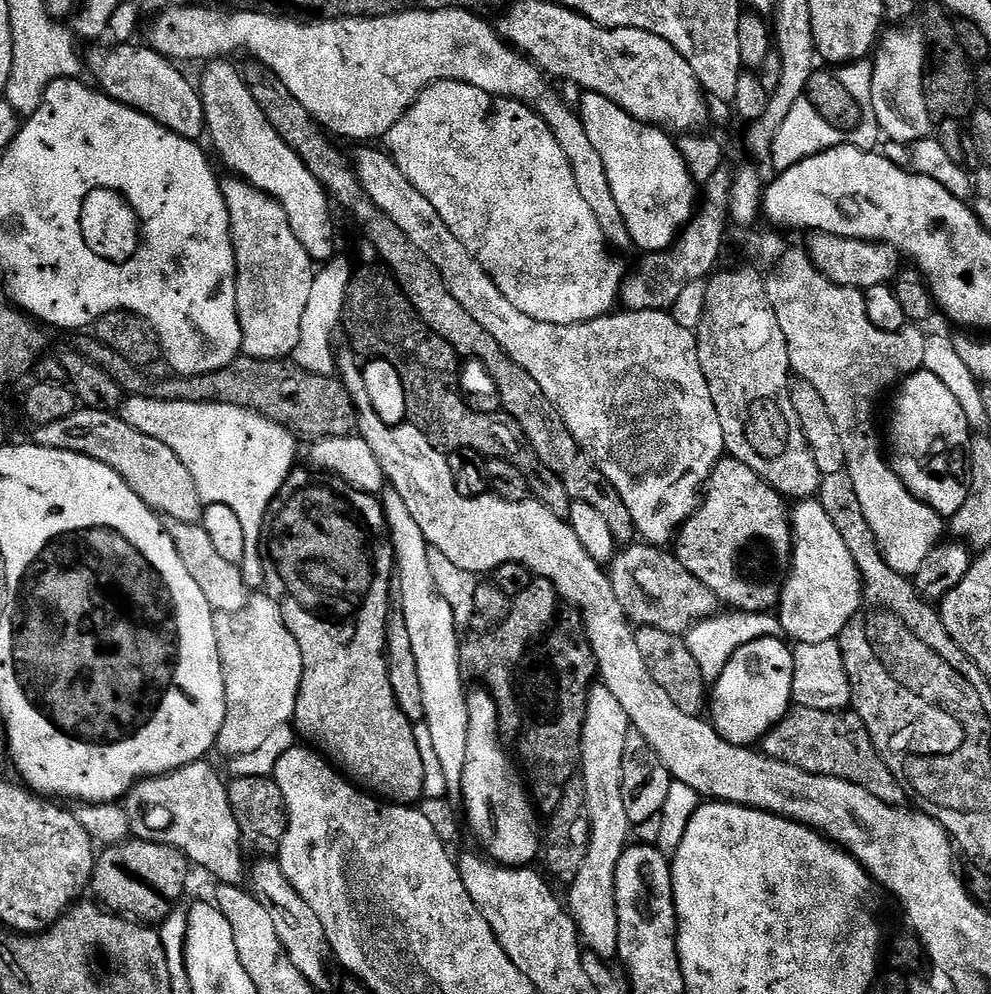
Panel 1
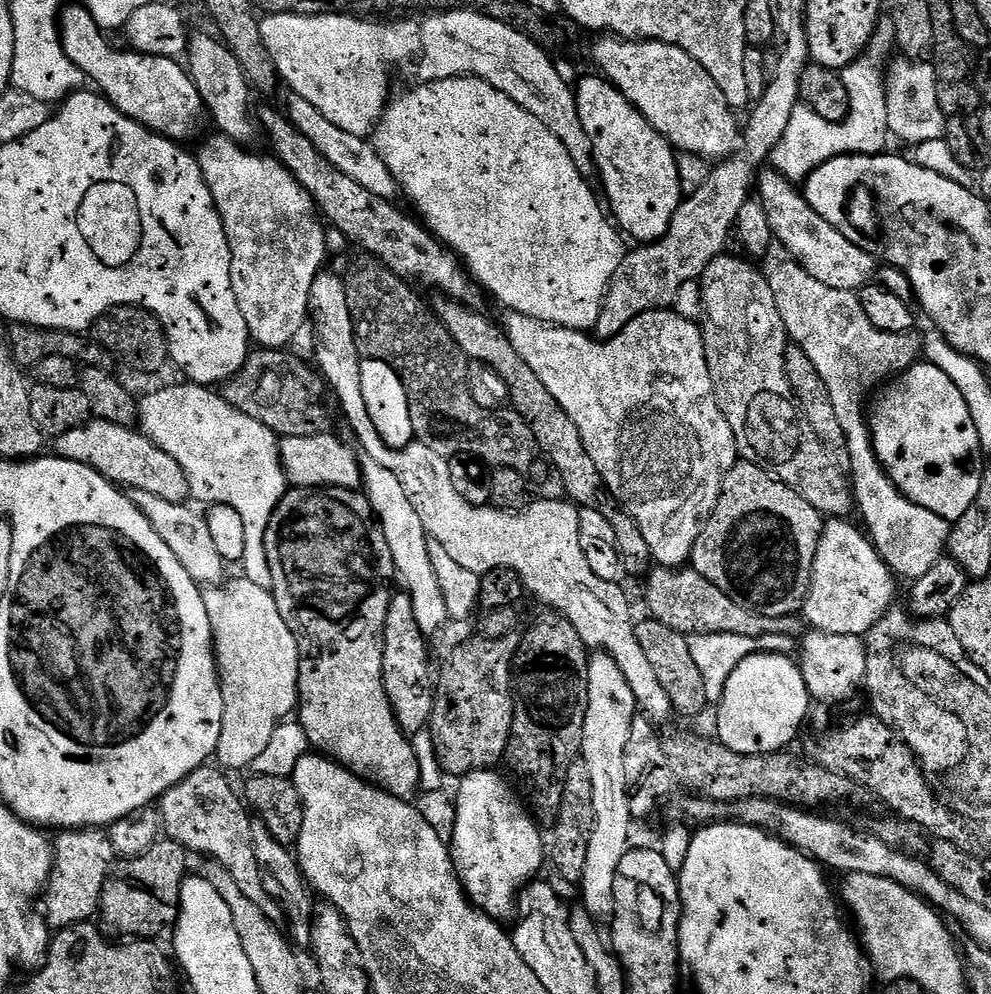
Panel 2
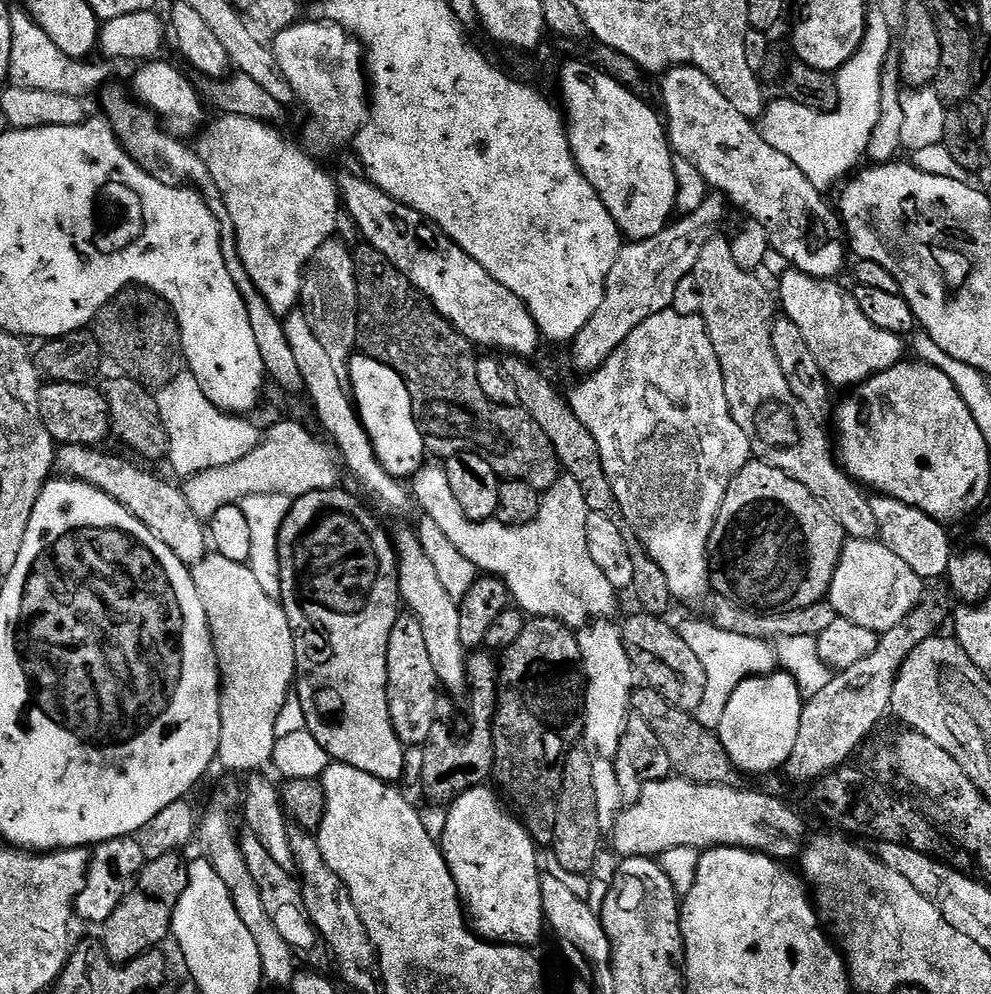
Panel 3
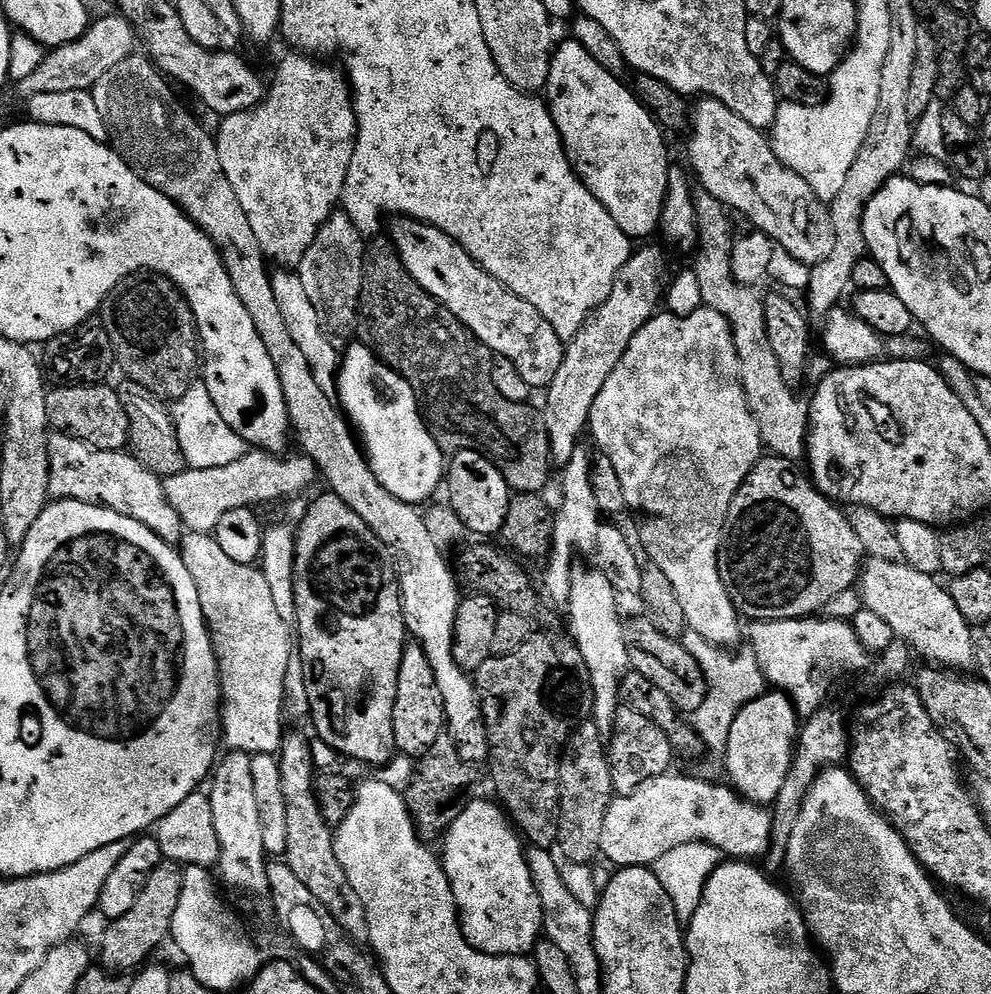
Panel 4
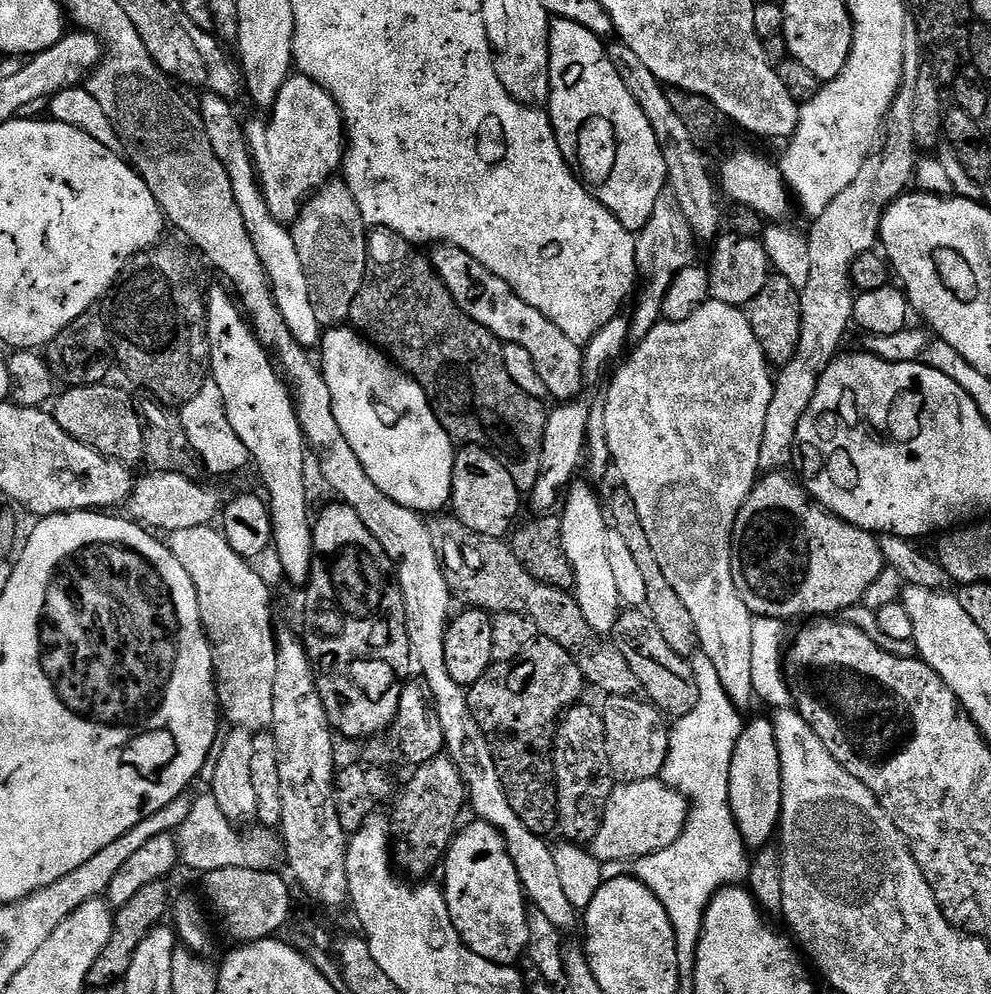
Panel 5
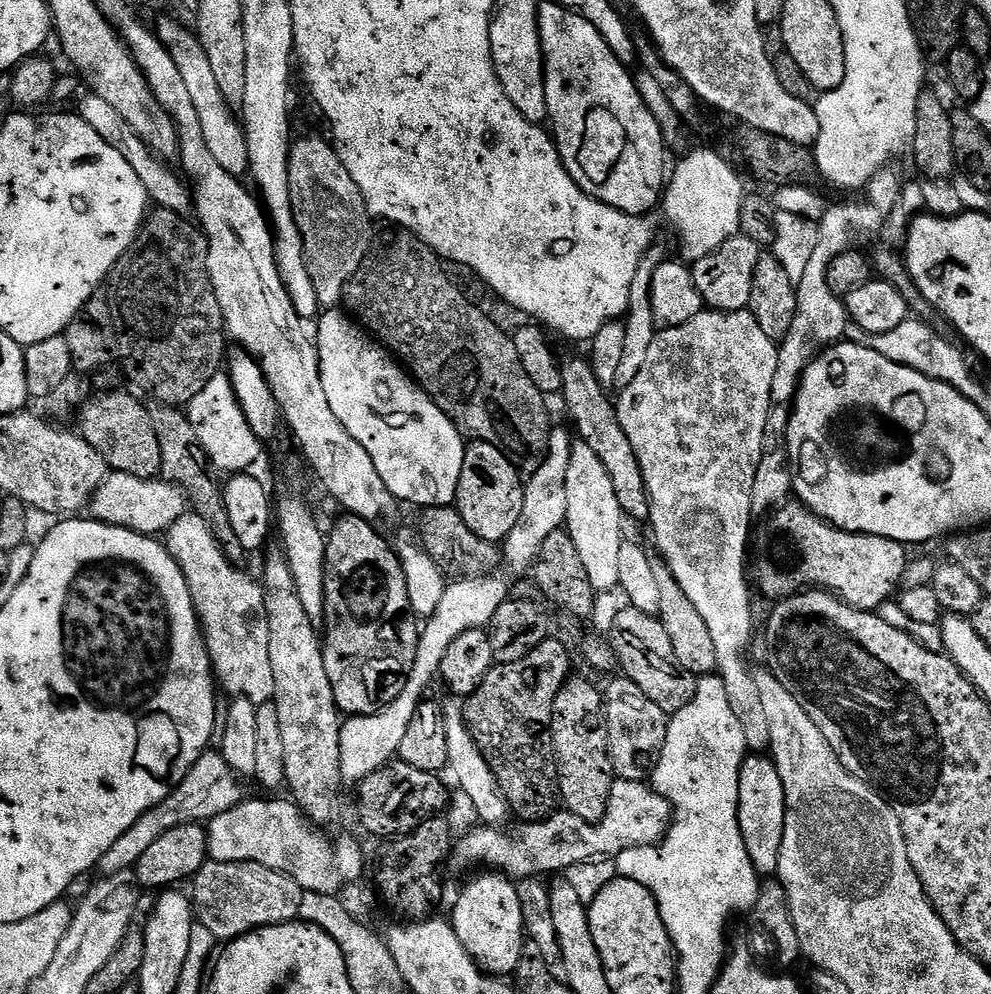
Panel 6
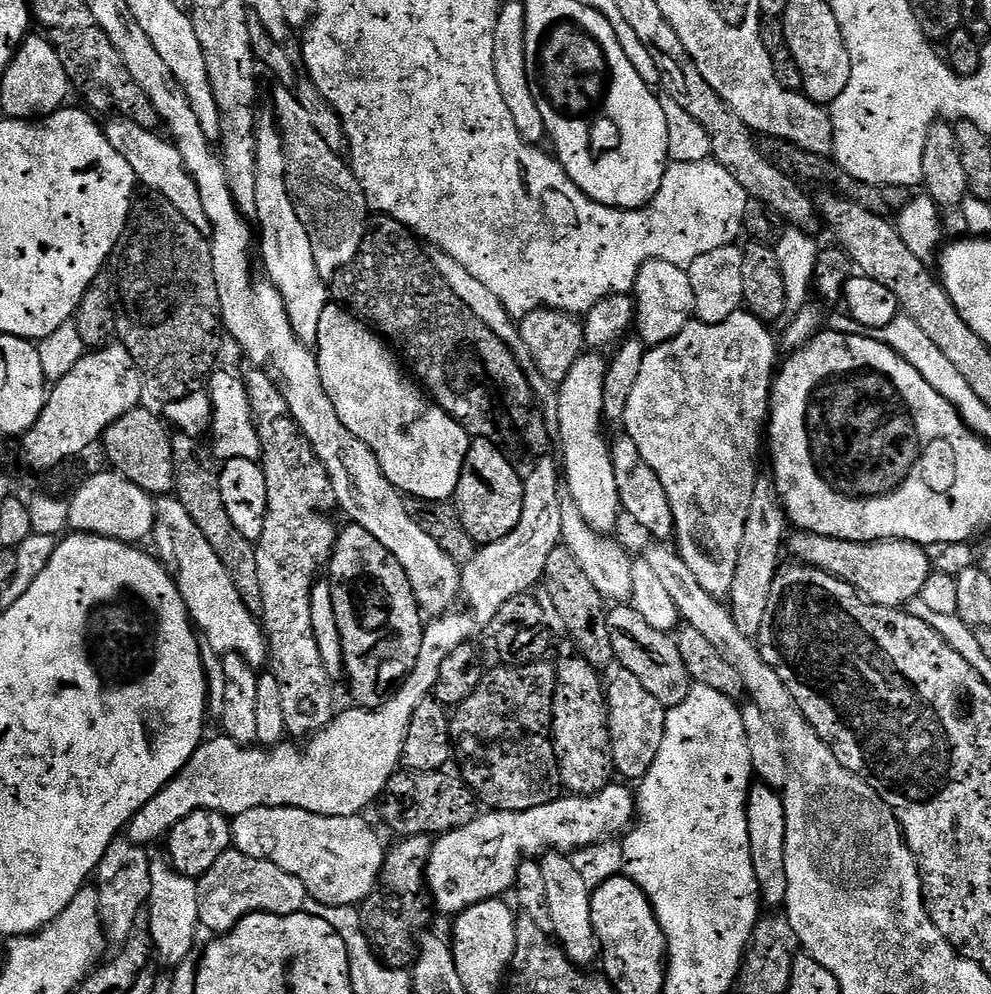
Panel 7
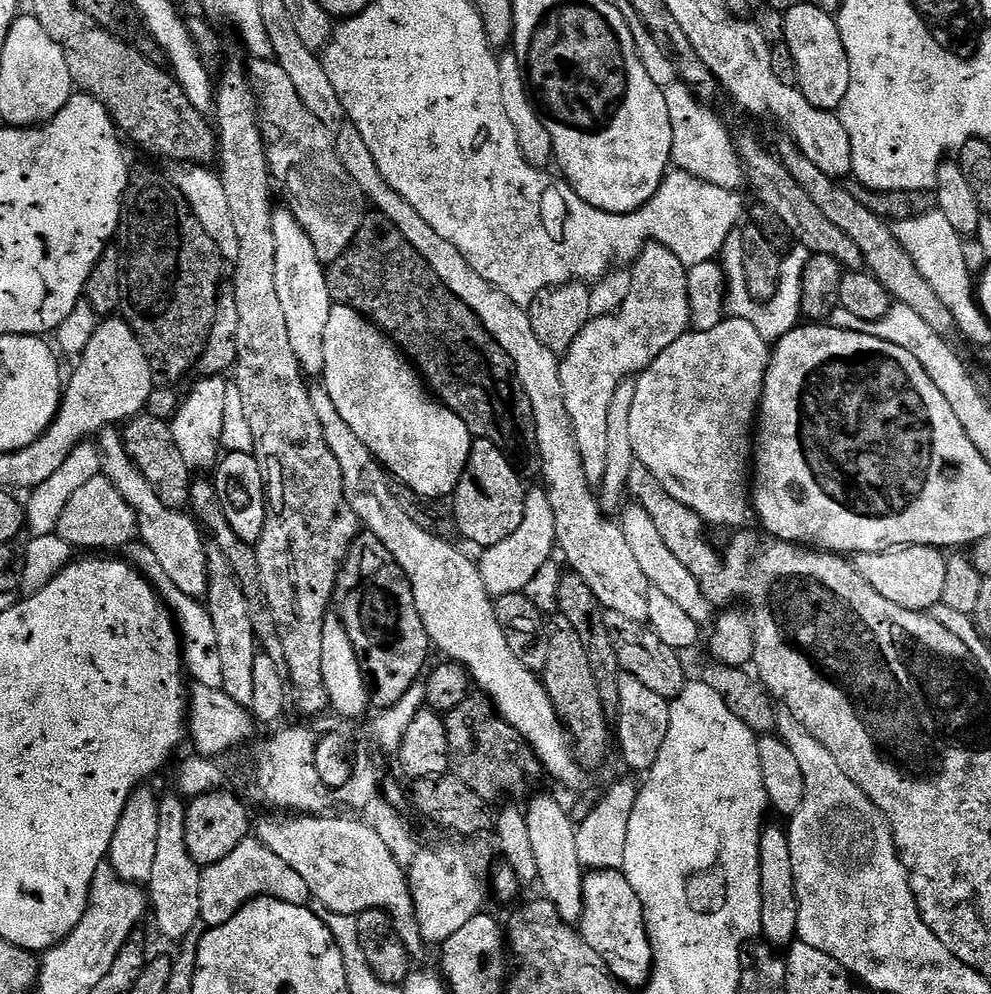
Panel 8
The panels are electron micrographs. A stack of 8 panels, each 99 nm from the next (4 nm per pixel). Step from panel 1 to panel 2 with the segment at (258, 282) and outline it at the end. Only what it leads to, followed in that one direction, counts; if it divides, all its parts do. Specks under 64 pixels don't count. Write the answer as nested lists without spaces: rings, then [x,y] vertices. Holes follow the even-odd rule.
[[[212,134],[198,151],[198,159],[218,214],[224,219],[232,251],[230,282],[234,298],[238,302],[238,310],[242,310],[242,318],[246,320],[249,337],[259,347],[284,350],[295,336],[301,335],[303,328],[300,327],[303,324],[305,327],[309,319],[310,286],[325,267],[324,255],[328,252],[328,244],[324,241],[325,225],[318,219],[318,209],[312,203],[312,196],[295,180],[286,165],[268,154],[255,156],[244,146],[228,147],[232,146],[227,136]]]

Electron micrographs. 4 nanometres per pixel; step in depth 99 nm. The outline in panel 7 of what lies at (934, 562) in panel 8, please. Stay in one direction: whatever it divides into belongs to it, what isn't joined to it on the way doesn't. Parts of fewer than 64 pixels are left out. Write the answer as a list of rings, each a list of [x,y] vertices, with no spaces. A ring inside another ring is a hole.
[[[796,530],[787,537],[786,548],[787,551],[792,551],[792,556],[796,559],[793,561],[809,568],[820,568],[823,572],[829,572],[832,576],[845,580],[847,584],[854,586],[864,599],[883,608],[903,609],[911,600],[915,601],[934,571],[934,560],[929,549],[909,540],[874,540],[870,544],[863,544]]]

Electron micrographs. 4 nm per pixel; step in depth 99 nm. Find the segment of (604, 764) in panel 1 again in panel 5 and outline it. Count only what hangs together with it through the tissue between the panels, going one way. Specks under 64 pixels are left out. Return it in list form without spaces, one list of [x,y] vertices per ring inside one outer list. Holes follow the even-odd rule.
[[[576,482],[567,489],[568,501],[560,516],[562,526],[562,546],[570,566],[574,569],[574,595],[583,617],[595,632],[608,634],[620,616],[622,605],[618,586],[614,583],[614,573],[606,558],[606,538],[610,531],[610,521],[606,515],[605,505],[586,485]]]

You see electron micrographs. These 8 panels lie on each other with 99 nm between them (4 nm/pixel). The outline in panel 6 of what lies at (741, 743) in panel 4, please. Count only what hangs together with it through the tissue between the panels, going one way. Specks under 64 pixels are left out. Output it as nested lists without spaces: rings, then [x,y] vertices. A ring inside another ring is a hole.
[[[749,754],[742,762],[738,782],[738,826],[742,830],[742,842],[746,842],[746,854],[750,854],[750,862],[757,876],[775,877],[778,858],[782,854],[782,834],[786,830],[786,790],[782,790],[782,778],[778,778],[776,764],[767,755]]]

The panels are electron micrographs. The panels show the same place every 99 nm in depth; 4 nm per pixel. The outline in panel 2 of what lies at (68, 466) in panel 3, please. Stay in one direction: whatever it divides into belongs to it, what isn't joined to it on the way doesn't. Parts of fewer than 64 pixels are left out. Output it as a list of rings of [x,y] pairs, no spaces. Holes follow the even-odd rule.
[[[131,490],[130,499],[137,510],[150,522],[154,534],[158,534],[158,538],[162,538],[162,542],[166,542],[166,546],[170,546],[174,558],[178,558],[178,562],[182,562],[182,570],[186,570],[186,574],[190,574],[190,578],[195,584],[216,586],[225,579],[226,561],[214,547],[208,521],[201,513],[199,516],[194,509],[188,508],[187,503],[166,502],[165,499],[157,498],[154,494],[146,494],[144,490]]]

